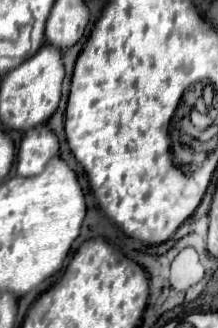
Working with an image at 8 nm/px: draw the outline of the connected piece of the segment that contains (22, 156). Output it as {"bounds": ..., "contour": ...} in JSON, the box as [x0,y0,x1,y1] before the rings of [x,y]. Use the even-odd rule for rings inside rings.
{"bounds":[17,123,59,177],"contour":[[[45,123],[33,127],[21,139],[17,155],[17,173],[25,177],[39,175],[45,169],[47,161],[57,153],[59,153],[59,141],[55,133]]]}

